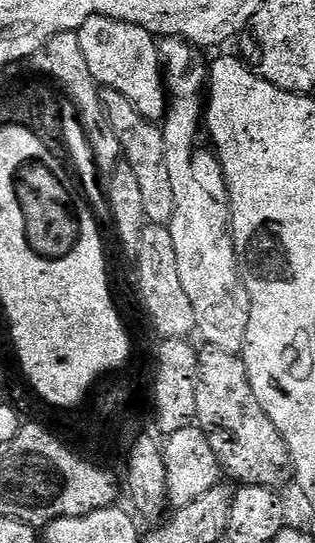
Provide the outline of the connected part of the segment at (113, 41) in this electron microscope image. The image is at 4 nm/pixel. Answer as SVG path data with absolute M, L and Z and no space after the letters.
M91 17L76 33L83 48L83 57L87 57L87 66L91 68L91 77L95 77L97 84L123 93L123 97L127 97L127 101L131 101L131 105L135 105L135 109L147 117L147 121L160 124L169 110L170 100L167 98L167 79L161 76L163 64L155 36L142 27L115 21L111 17Z

